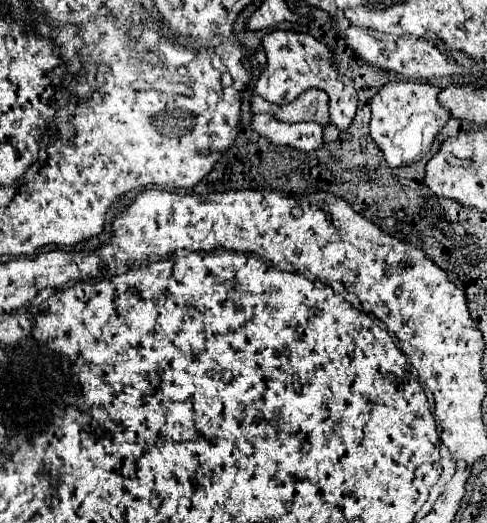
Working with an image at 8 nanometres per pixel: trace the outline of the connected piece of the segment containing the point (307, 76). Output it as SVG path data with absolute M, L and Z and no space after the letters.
M273 31L265 35L263 49L269 55L269 61L253 89L255 95L261 95L271 103L285 105L287 101L295 101L297 95L301 95L307 89L323 89L329 95L331 123L335 123L341 131L345 131L351 125L357 109L357 93L353 81L333 67L333 55L321 41L311 37L309 33Z

